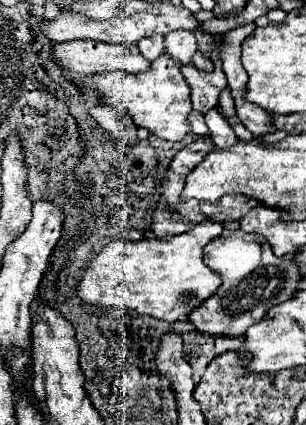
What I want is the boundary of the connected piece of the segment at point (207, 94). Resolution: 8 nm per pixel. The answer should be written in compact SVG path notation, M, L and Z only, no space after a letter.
M192 63L182 65L182 75L190 85L190 97L196 111L206 113L218 103L218 95L226 87L226 75L222 67L216 67L212 73L196 69Z

